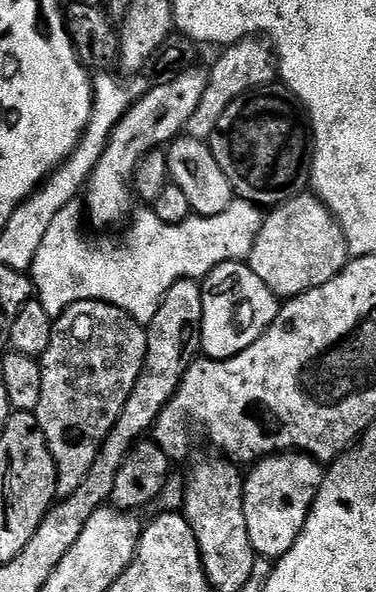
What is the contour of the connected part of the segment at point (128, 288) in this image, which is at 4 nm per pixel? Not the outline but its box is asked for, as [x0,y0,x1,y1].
[29,199,264,326]

